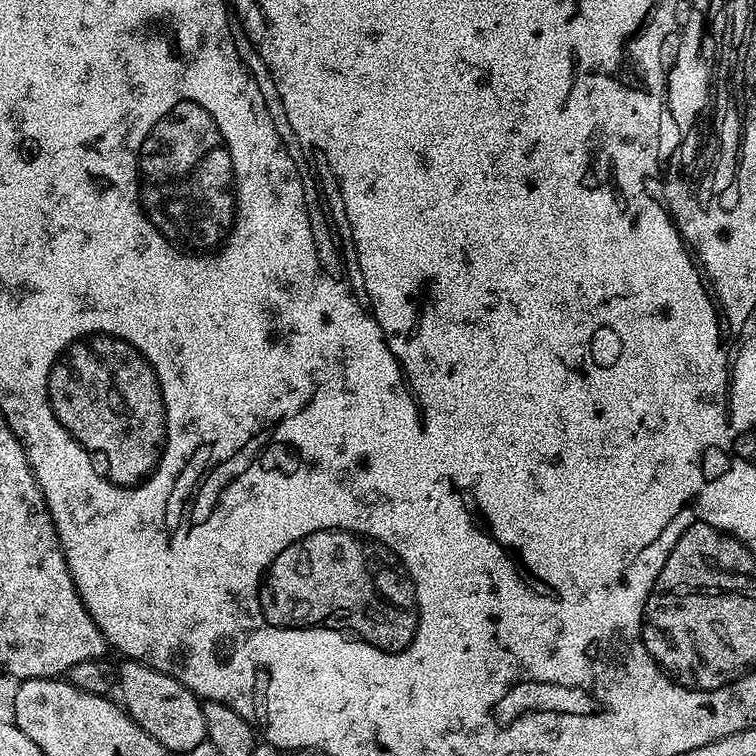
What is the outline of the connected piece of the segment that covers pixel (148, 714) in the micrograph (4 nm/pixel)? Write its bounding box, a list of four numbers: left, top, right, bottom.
[118,658,208,754]

